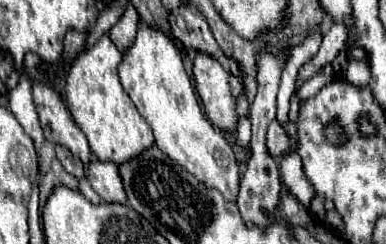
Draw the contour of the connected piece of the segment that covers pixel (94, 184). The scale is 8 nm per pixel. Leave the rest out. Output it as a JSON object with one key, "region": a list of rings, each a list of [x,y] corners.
{"region":[[[91,160],[87,164],[87,180],[91,188],[105,200],[105,202],[127,202],[127,194],[119,176],[119,168],[113,162]]]}

